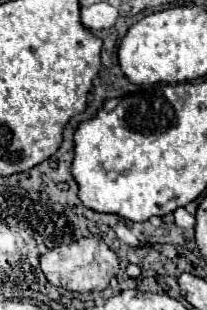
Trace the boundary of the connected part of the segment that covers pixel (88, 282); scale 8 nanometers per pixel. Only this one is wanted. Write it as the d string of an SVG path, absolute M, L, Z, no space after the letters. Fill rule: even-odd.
M88 236L72 244L60 244L56 248L46 250L40 256L40 268L46 274L48 282L54 286L62 286L72 292L92 292L92 290L104 290L116 276L120 266L116 252L112 252L102 240Z

